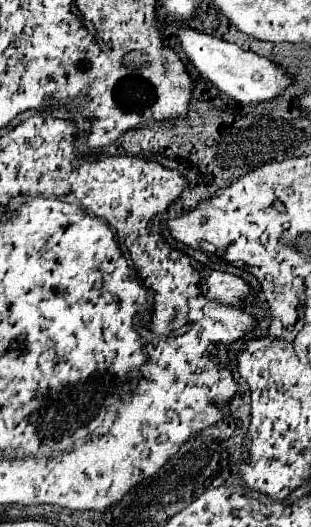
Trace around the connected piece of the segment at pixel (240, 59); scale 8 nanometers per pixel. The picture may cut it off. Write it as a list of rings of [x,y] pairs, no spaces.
[[[182,28],[180,30],[180,44],[182,50],[186,52],[188,60],[194,62],[196,70],[208,78],[218,90],[222,90],[224,94],[228,94],[230,98],[234,98],[240,104],[252,104],[252,102],[272,102],[278,96],[282,96],[282,92],[294,84],[294,78],[284,72],[282,68],[278,68],[272,60],[268,60],[266,56],[258,56],[256,52],[250,50],[242,50],[232,42],[220,40],[216,36],[198,32],[198,30],[190,30],[190,28]]]

